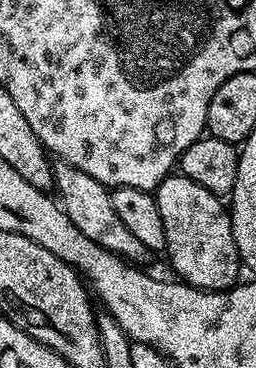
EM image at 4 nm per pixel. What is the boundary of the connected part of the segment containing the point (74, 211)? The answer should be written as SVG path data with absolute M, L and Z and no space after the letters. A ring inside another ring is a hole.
M61 160L52 163L52 180L60 205L64 207L66 216L70 216L70 221L77 226L78 232L82 232L82 236L90 236L90 240L94 240L94 244L106 248L111 254L127 256L132 260L145 257L146 251L142 240L136 239L130 233L130 228L126 228L126 224L122 224L122 220L118 220L118 212L114 212L109 187L94 180L94 176L86 176L86 172L82 172L82 168L74 168L74 164Z

